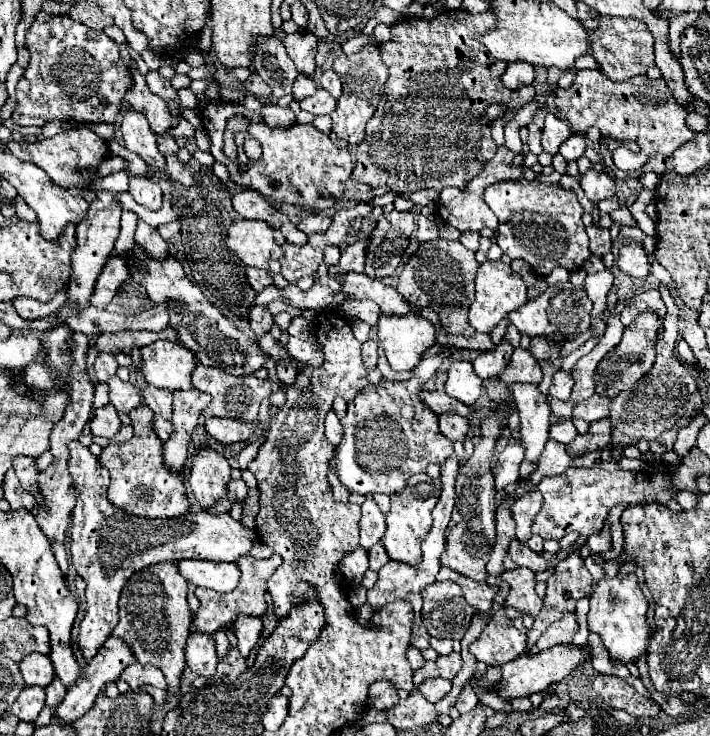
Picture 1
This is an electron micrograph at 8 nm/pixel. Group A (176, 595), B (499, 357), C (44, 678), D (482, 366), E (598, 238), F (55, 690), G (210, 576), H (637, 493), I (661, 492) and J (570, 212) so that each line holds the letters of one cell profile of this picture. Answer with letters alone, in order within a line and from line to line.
A
B D
C
E
F
G
H I
J

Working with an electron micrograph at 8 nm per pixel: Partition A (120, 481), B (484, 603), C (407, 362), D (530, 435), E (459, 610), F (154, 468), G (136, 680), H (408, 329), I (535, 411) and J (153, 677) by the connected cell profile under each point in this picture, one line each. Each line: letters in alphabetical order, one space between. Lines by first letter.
A F
B
C H
D I
E
G J

